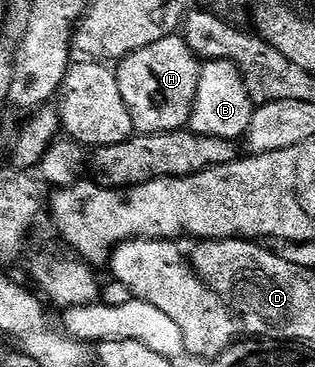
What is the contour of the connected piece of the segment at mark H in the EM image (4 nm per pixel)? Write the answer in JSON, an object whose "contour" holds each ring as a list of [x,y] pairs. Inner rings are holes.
{"contour":[[[182,36],[156,40],[156,44],[148,44],[121,59],[116,66],[120,96],[124,96],[124,104],[128,104],[128,112],[132,112],[135,131],[138,134],[163,134],[183,129],[189,123],[194,111],[202,67],[203,63],[194,55],[192,48],[188,48],[185,37]]]}

